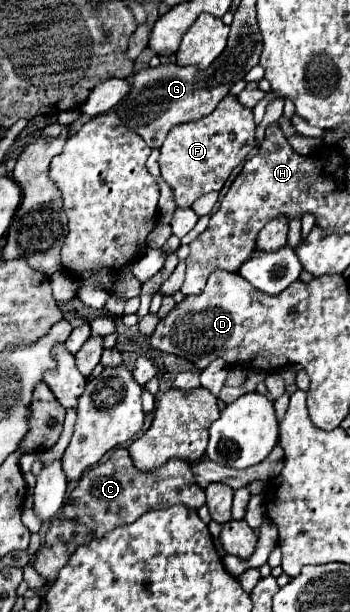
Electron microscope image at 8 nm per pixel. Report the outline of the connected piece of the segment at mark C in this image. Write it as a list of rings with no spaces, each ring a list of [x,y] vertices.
[[[119,447],[105,463],[91,467],[79,479],[79,485],[71,491],[61,513],[53,517],[49,533],[45,537],[45,545],[33,559],[33,567],[41,577],[53,581],[77,547],[89,543],[93,537],[101,537],[103,533],[119,525],[133,523],[147,511],[165,509],[177,503],[189,509],[199,509],[201,505],[205,505],[205,491],[195,483],[189,461],[173,459],[149,473],[143,473],[133,465],[127,449]]]

